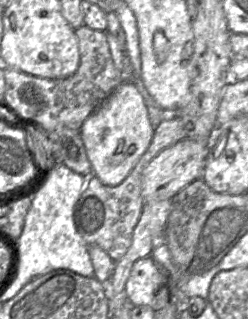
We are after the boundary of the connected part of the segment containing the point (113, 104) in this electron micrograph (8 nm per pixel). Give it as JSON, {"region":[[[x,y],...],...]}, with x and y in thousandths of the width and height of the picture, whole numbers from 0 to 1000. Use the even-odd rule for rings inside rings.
{"region":[[[496,257],[403,332],[399,339],[367,357],[335,386],[323,414],[327,414],[327,433],[347,470],[351,492],[359,498],[359,508],[371,520],[375,549],[387,552],[415,577],[435,583],[472,583],[480,580],[532,536],[565,492],[589,476],[597,467],[617,423],[621,423],[621,395],[609,386],[601,351],[593,342],[593,332],[585,326],[585,317],[552,276],[548,263],[540,257]]]}

